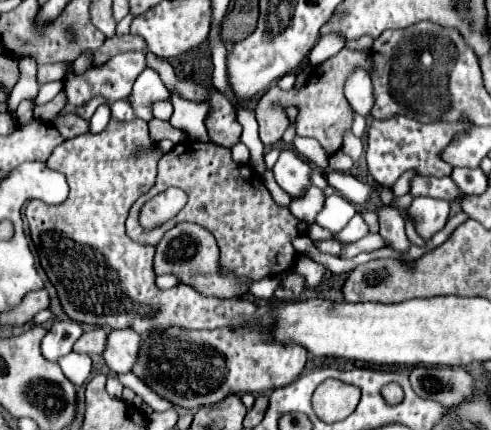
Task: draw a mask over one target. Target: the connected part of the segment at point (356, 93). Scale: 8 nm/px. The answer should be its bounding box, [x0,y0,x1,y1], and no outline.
[345,70,373,116]

